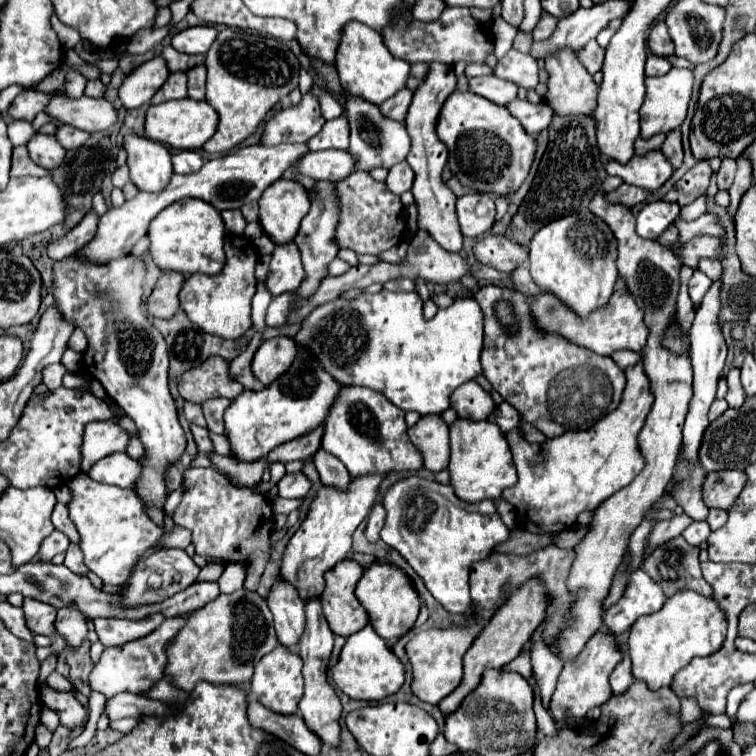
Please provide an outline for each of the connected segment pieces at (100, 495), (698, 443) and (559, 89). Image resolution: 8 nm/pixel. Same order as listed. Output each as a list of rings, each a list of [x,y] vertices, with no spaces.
[[[78,473],[74,481],[66,485],[72,495],[68,501],[68,511],[70,511],[70,519],[74,521],[80,533],[80,549],[84,553],[84,563],[106,585],[122,585],[126,581],[126,575],[130,575],[130,567],[134,567],[138,557],[150,547],[164,545],[164,547],[186,549],[192,541],[190,531],[178,525],[172,529],[168,537],[164,537],[164,529],[150,521],[134,489],[104,485],[92,481],[86,473]]]
[[[716,281],[710,291],[706,293],[704,301],[700,303],[700,307],[696,309],[696,319],[690,327],[690,341],[692,341],[692,349],[690,349],[690,359],[692,359],[692,369],[694,369],[694,397],[690,401],[690,409],[686,415],[686,423],[684,423],[684,443],[680,449],[680,459],[692,467],[696,463],[700,463],[698,459],[698,449],[702,447],[702,435],[706,431],[706,427],[710,425],[708,421],[708,409],[716,397],[716,383],[722,375],[724,369],[724,361],[726,361],[726,343],[718,325],[718,311],[720,311],[720,281]]]
[[[558,51],[558,55],[550,55],[544,67],[550,75],[546,103],[554,113],[570,115],[594,111],[598,87],[586,67],[578,63],[574,51]]]

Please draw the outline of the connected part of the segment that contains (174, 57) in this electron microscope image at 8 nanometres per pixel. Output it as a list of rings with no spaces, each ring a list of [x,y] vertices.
[[[166,45],[162,49],[162,57],[166,59],[166,65],[170,71],[188,71],[190,67],[204,63],[204,55],[186,55],[176,51],[172,45]]]

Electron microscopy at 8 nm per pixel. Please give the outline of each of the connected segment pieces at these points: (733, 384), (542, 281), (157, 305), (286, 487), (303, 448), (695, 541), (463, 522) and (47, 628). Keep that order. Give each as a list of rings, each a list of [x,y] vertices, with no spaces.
[[[732,369],[728,373],[728,393],[726,393],[726,401],[730,407],[738,407],[744,403],[744,391],[740,385],[740,369]]]
[[[584,211],[556,219],[542,227],[528,245],[530,249],[530,275],[534,283],[558,297],[576,315],[584,317],[604,307],[614,293],[618,281],[618,243],[614,233],[594,213]]]
[[[174,271],[164,273],[156,281],[152,293],[146,299],[148,317],[170,319],[178,311],[178,291],[182,287],[182,281],[184,281],[184,277]]]
[[[302,471],[286,473],[276,485],[278,485],[278,495],[280,497],[288,497],[288,499],[304,497],[310,491],[310,487],[312,487],[310,479]]]
[[[320,423],[314,431],[310,431],[310,435],[302,435],[302,439],[292,439],[290,443],[282,443],[282,447],[276,447],[274,451],[270,451],[268,461],[292,461],[292,459],[304,459],[310,457],[312,453],[318,451],[320,443],[322,443],[322,431],[324,431],[324,423]]]
[[[694,521],[690,527],[686,527],[686,531],[682,533],[682,537],[690,543],[690,545],[700,545],[702,541],[706,541],[710,535],[710,527],[706,521]]]
[[[408,477],[400,479],[396,485],[388,489],[382,505],[386,507],[382,541],[394,547],[410,563],[410,567],[422,577],[426,589],[446,611],[458,615],[474,613],[470,599],[470,583],[468,583],[470,567],[478,559],[486,559],[486,555],[490,555],[490,551],[494,551],[496,545],[508,541],[510,537],[510,529],[502,523],[494,503],[482,501],[480,505],[468,505],[454,495],[454,489],[450,485],[440,485],[436,481],[426,481],[420,477]]]
[[[24,599],[22,609],[26,615],[26,625],[30,627],[32,633],[56,637],[56,631],[54,631],[56,609],[54,607],[50,607],[48,603],[36,601],[36,599]]]

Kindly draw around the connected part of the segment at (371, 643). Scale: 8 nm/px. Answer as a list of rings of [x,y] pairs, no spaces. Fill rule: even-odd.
[[[366,625],[364,629],[346,639],[346,645],[340,651],[340,659],[332,667],[332,681],[350,699],[380,701],[402,687],[404,667],[396,659],[396,655],[386,647],[384,639],[370,625]]]

